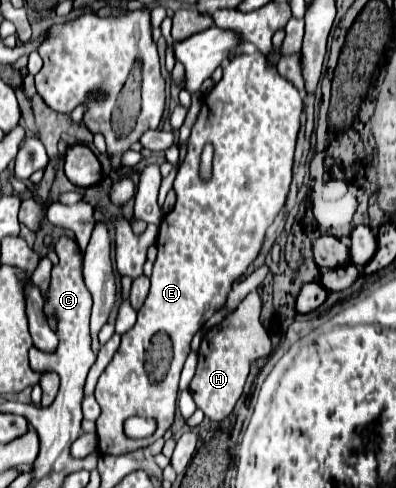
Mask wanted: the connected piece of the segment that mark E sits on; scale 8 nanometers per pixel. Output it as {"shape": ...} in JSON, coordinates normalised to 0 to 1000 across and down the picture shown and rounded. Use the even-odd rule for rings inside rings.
{"shape":[[[664,109],[639,113],[593,113],[583,129],[563,141],[563,162],[538,178],[533,191],[513,203],[513,223],[487,256],[477,281],[477,309],[472,322],[447,350],[437,387],[447,395],[447,416],[427,441],[417,441],[407,457],[407,473],[396,486],[396,535],[386,543],[381,564],[381,592],[371,617],[346,641],[341,670],[311,686],[306,711],[295,715],[285,740],[255,764],[240,818],[255,834],[255,850],[242,861],[242,889],[247,895],[250,928],[265,932],[316,932],[346,920],[366,920],[396,900],[417,891],[417,883],[437,871],[442,834],[452,809],[452,777],[462,744],[477,727],[477,703],[487,686],[513,670],[513,662],[558,629],[573,613],[583,584],[604,572],[624,547],[639,539],[659,510],[674,465],[705,441],[730,379],[735,379],[735,338],[740,338],[740,309],[755,268],[755,240],[765,227],[765,207],[755,186],[720,166],[694,137],[674,137],[674,121]],[[533,293],[543,301],[538,318],[538,355],[533,367],[508,367],[503,359],[503,330],[508,305]],[[391,666],[422,666],[422,686],[437,703],[437,740],[422,773],[407,785],[381,785],[366,764],[366,719],[391,686]],[[331,850],[386,855],[396,859],[396,883],[371,900],[321,900],[311,887],[311,863]]]}

